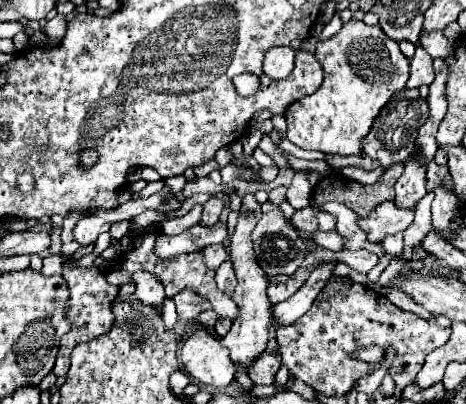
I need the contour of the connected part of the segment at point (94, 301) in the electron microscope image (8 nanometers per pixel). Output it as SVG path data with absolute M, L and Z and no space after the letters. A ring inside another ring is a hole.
M71 210L65 220L63 220L63 232L61 232L61 240L63 240L63 248L61 248L61 254L63 256L63 278L67 280L67 286L71 290L71 300L69 300L69 308L67 308L67 316L71 320L71 332L65 334L61 338L61 344L59 344L59 354L57 354L57 362L53 366L53 374L59 378L63 374L69 372L69 354L71 350L79 344L79 342L87 342L87 340L93 340L101 334L105 334L109 328L111 328L111 322L115 320L113 318L113 312L111 312L111 302L115 300L119 288L117 286L111 286L105 276L101 274L99 268L95 266L89 266L89 268L81 268L81 266L75 266L71 254L75 254L79 248L78 243L73 238L73 228L75 228L79 218L83 216L83 212L79 210Z

